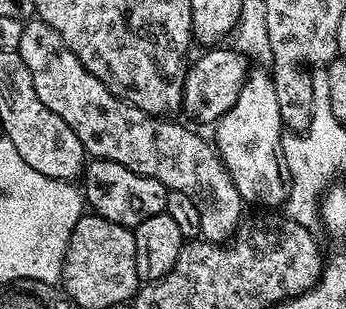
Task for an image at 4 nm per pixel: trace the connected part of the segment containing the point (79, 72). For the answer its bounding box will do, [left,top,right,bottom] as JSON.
[17,22,243,244]

